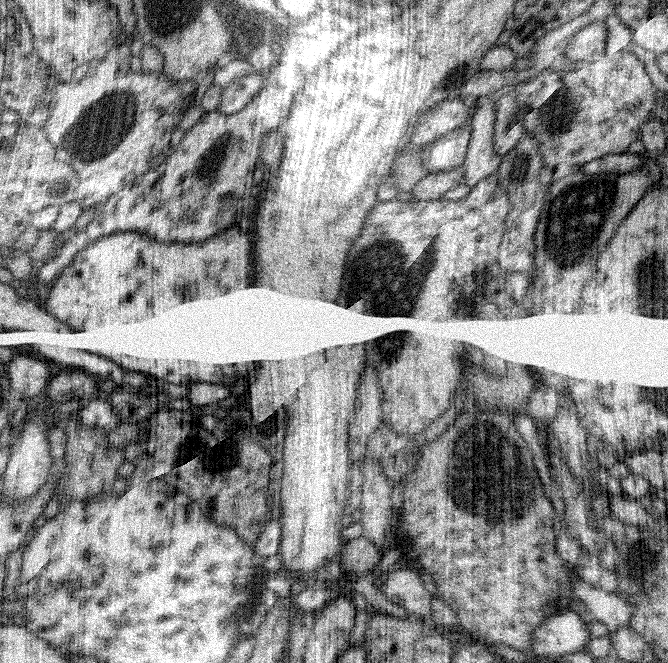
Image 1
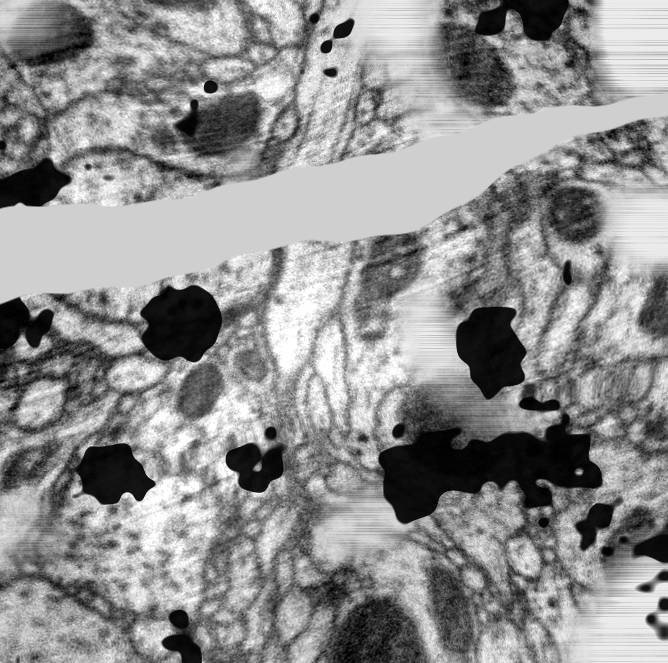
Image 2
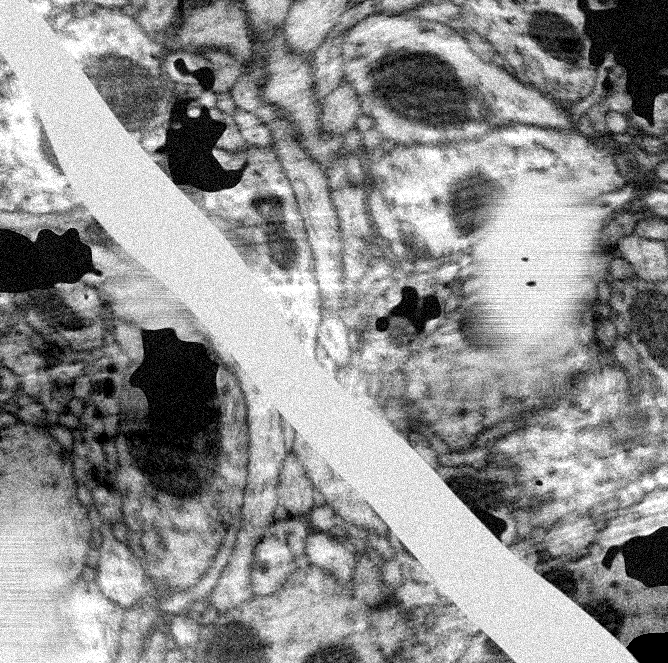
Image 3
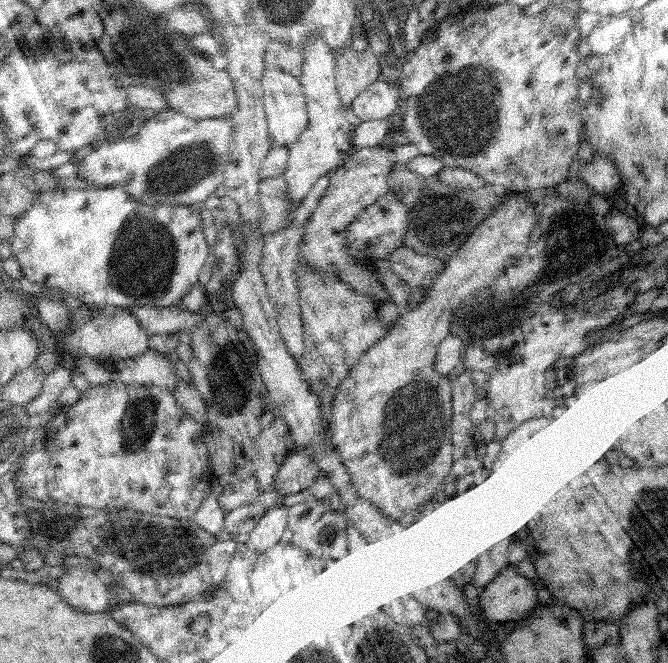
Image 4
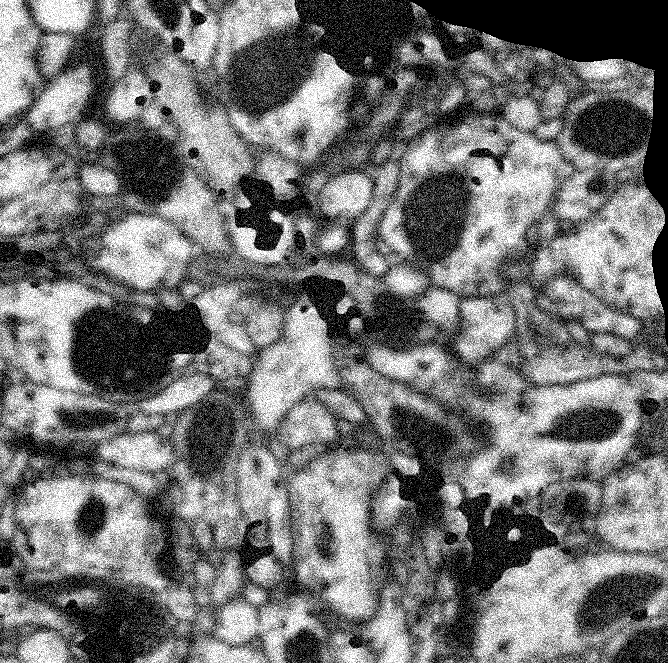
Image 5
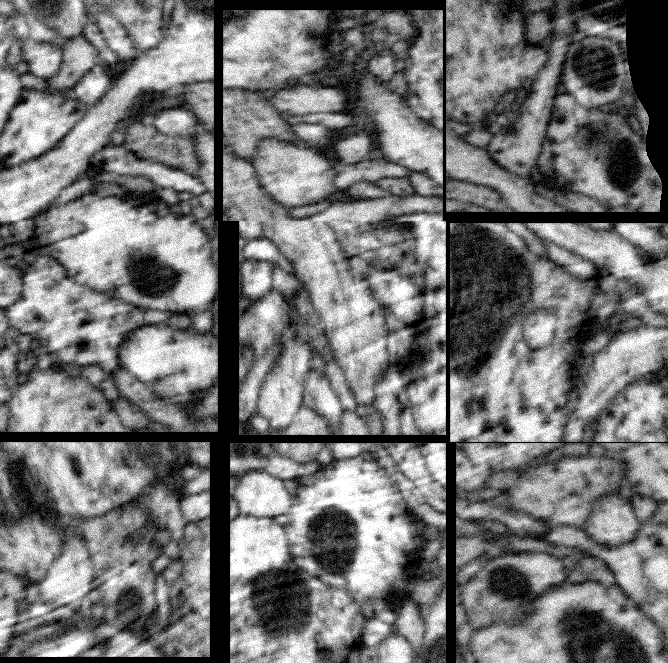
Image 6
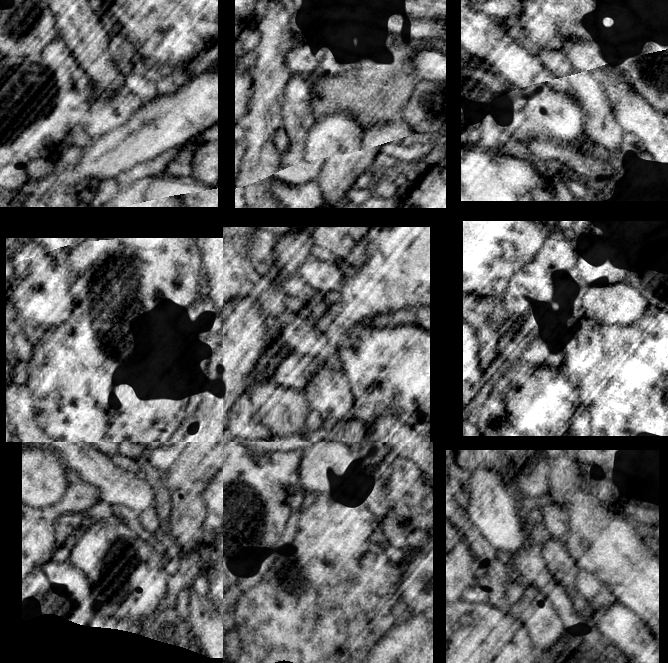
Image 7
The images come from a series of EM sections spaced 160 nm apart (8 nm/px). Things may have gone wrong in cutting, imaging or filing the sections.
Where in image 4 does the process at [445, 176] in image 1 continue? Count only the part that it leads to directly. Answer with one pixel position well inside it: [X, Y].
[361, 179]

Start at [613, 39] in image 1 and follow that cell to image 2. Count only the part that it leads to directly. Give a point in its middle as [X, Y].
[590, 35]

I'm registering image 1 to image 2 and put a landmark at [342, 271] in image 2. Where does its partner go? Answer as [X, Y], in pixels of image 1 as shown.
[328, 289]

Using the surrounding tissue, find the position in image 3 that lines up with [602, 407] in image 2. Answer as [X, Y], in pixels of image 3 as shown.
[32, 397]

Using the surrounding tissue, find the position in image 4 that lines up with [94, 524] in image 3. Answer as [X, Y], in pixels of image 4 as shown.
[522, 551]

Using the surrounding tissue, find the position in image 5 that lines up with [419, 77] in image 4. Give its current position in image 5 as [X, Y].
[411, 170]

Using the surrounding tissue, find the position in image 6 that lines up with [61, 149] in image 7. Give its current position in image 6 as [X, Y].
[560, 193]

